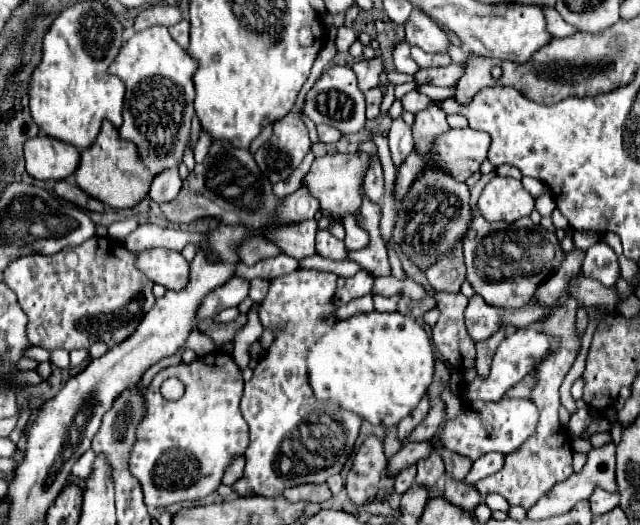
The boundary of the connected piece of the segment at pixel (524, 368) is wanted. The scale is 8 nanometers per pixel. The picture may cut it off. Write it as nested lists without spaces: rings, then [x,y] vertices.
[[[537,326],[525,328],[525,330],[515,330],[499,344],[499,348],[493,356],[489,376],[485,380],[481,380],[477,376],[467,388],[461,390],[461,396],[463,398],[467,396],[467,400],[501,400],[509,388],[513,388],[523,376],[533,372],[537,368],[537,364],[541,364],[541,360],[547,360],[551,354],[555,354],[557,348],[559,348],[559,336],[547,334],[547,332],[539,330]]]

